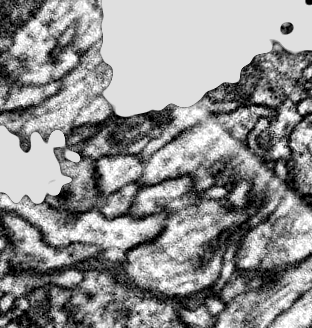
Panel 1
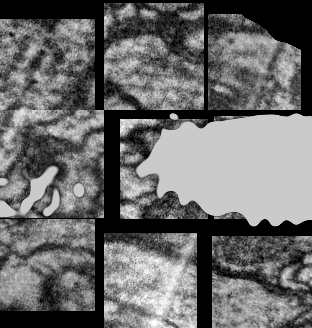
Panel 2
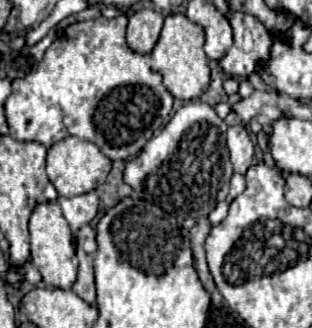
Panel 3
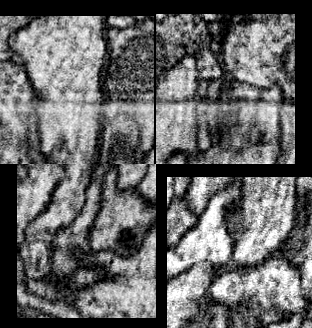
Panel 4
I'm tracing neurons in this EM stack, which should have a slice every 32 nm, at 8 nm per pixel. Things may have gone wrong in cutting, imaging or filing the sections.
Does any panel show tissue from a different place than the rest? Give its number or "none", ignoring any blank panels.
3

